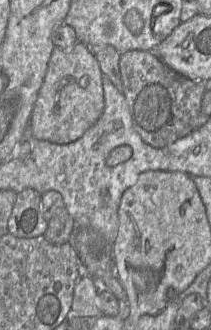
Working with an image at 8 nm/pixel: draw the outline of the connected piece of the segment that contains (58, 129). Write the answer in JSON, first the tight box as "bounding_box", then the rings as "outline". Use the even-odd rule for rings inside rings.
{"bounding_box":[32,41,104,144],"outline":[[[78,41],[66,50],[55,47],[32,111],[32,138],[56,144],[78,140],[95,124],[104,110],[102,77],[94,51],[86,44]]]}

